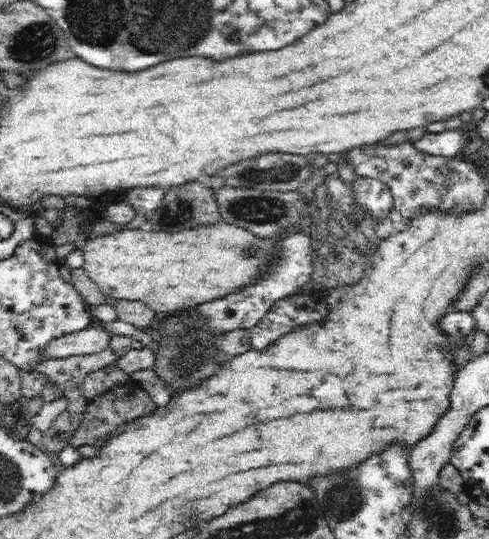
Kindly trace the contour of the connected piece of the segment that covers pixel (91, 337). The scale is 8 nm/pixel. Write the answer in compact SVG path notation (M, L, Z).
M90 325L82 331L72 332L53 339L42 351L48 358L62 358L73 355L88 355L106 349L110 334L105 329Z

